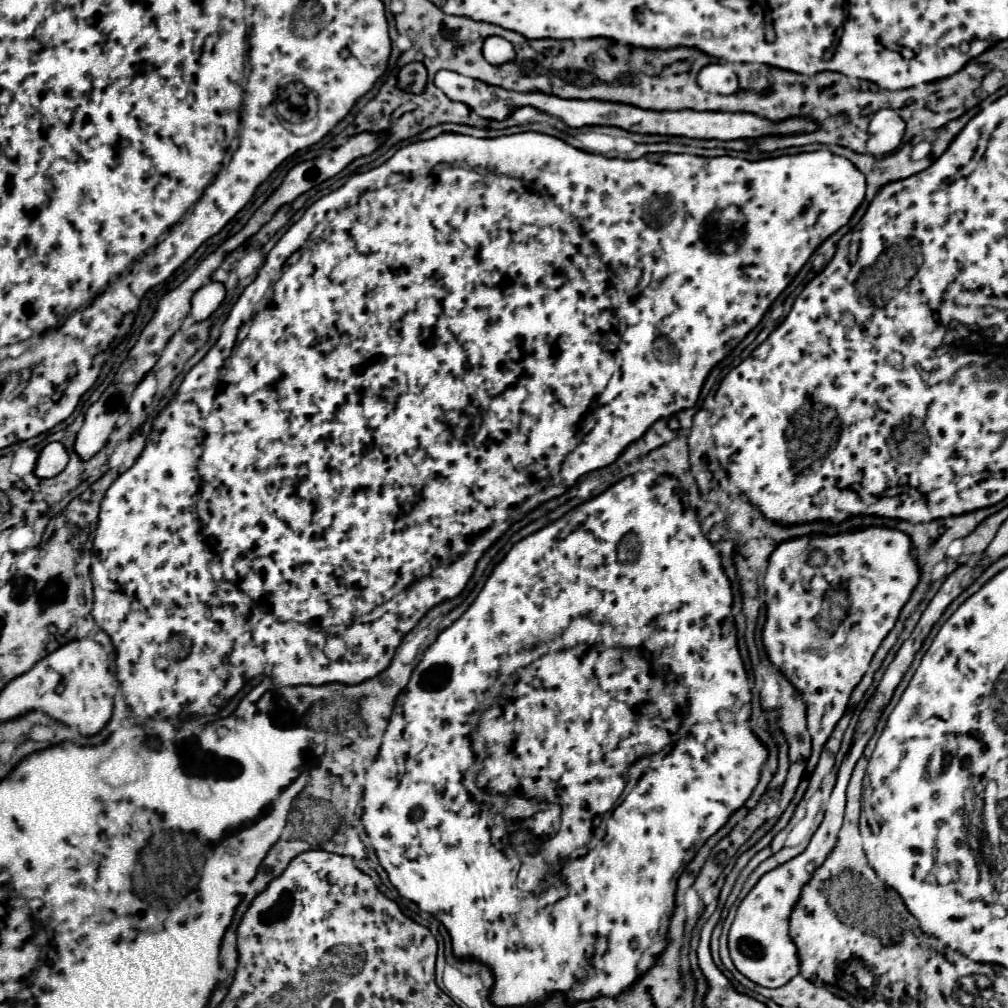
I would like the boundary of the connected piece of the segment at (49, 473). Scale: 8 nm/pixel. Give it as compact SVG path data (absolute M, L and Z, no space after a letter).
M48 443L38 457L34 475L40 479L56 477L66 467L66 463L68 463L68 453L66 453L64 445L62 443Z

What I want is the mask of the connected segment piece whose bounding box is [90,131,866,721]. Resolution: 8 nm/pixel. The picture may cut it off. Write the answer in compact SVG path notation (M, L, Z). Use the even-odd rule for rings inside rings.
M536 131L504 135L504 137L496 137L496 139L476 139L476 137L460 135L460 133L440 133L434 139L414 141L414 143L408 143L408 145L400 147L394 153L394 157L388 159L386 163L382 163L380 167L370 169L366 173L352 175L346 181L346 185L342 185L340 189L336 189L330 195L326 195L326 197L318 199L316 203L312 203L306 209L306 213L302 215L302 219L296 221L280 237L280 241L274 245L274 249L266 255L266 261L264 261L262 269L258 271L258 277L244 289L244 293L240 295L240 299L232 307L228 319L224 321L222 333L220 333L218 341L212 345L212 349L206 353L206 357L200 363L196 363L186 373L184 381L178 387L176 397L154 419L152 433L146 439L144 451L140 453L136 463L110 485L110 489L106 491L106 495L104 495L104 499L100 503L100 519L98 519L98 527L96 527L96 535L94 535L94 557L96 557L96 561L92 563L92 569L90 569L92 571L90 579L94 583L92 617L94 617L94 623L104 633L108 633L110 639L112 639L112 645L116 649L116 659L114 659L116 679L120 681L120 689L122 689L122 695L124 695L130 711L138 717L138 721L146 721L146 719L156 717L156 715L174 717L174 715L180 715L180 713L186 713L186 715L214 715L214 713L218 713L222 709L224 701L232 699L244 687L244 683L248 679L256 677L256 675L268 675L278 685L324 685L324 683L336 683L336 681L338 683L346 683L346 685L358 685L358 683L362 683L366 679L372 679L378 673L382 673L390 665L390 661L394 657L394 651L400 645L402 637L408 631L412 631L416 627L416 623L432 607L440 605L446 599L454 599L454 597L458 597L464 591L468 579L474 573L478 557L484 555L484 551L488 551L514 521L520 521L526 513L530 513L534 507L546 503L548 499L566 493L568 487L578 483L580 477L586 475L588 471L596 471L596 469L612 465L620 457L620 453L630 443L638 441L658 419L670 417L670 415L674 415L674 413L678 413L682 409L690 409L690 407L696 405L696 401L700 397L700 389L702 389L708 373L712 371L712 367L718 361L722 361L760 323L760 319L764 317L768 307L790 285L790 281L796 277L796 273L802 269L802 265L810 259L810 255L820 247L820 243L824 243L830 235L834 235L840 227L844 227L850 221L852 213L864 201L864 187L866 187L864 185L864 175L852 165L852 161L848 161L846 157L836 155L836 153L832 153L828 149L810 151L810 153L796 153L796 155L782 155L782 157L770 157L770 159L760 159L760 161L746 161L746 159L738 159L738 157L730 157L730 155L724 155L724 157L698 157L698 155L682 155L682 153L680 155L676 155L676 153L648 153L648 155L644 155L640 159L626 161L626 159L608 159L604 155L586 153L586 151L580 151L580 149L568 145L562 139L556 139L556 137L546 135L546 133L536 133ZM728 205L736 205L744 213L744 217L746 217L746 223L744 223L744 243L734 253L712 251L712 247L706 247L706 243L702 241L700 229L702 229L706 217L714 209L726 209ZM244 325L248 325L248 333L246 333L244 339L238 341L238 333L242 331ZM592 409L596 413L596 425L594 425L594 429L590 429L584 435L584 431L582 431L584 427L582 425L584 425L584 419L592 413ZM402 591L412 593L412 595L404 595L404 599L398 603L398 609L400 609L398 613L390 613L388 611L380 619L376 619L376 621L372 621L368 625L356 625L356 617L364 617L364 615L372 613L378 605L394 599ZM330 633L342 637L344 643L346 643L346 655L342 659L338 659L338 661L330 661L324 655L326 635L330 635ZM158 657L166 659L166 663L168 663L166 669L156 667L154 661Z

